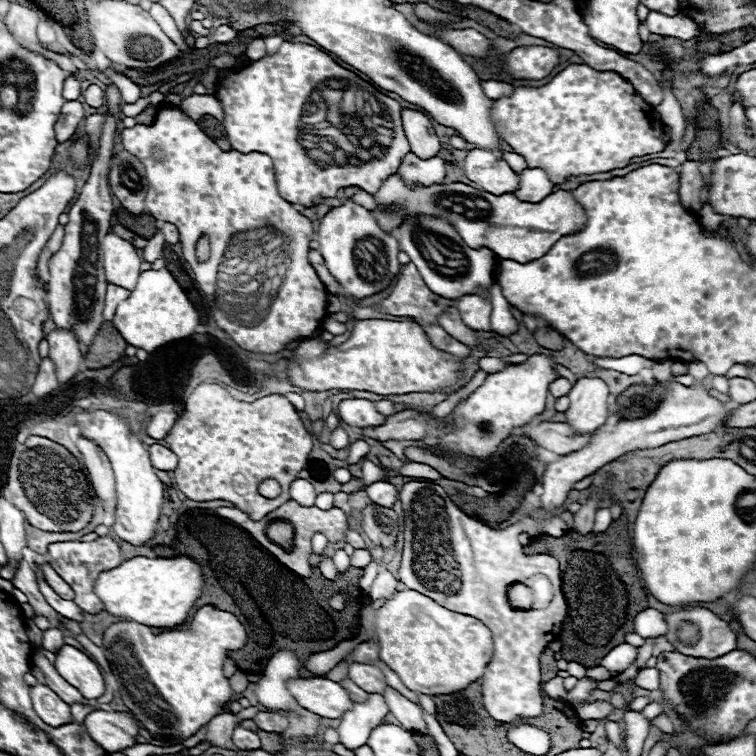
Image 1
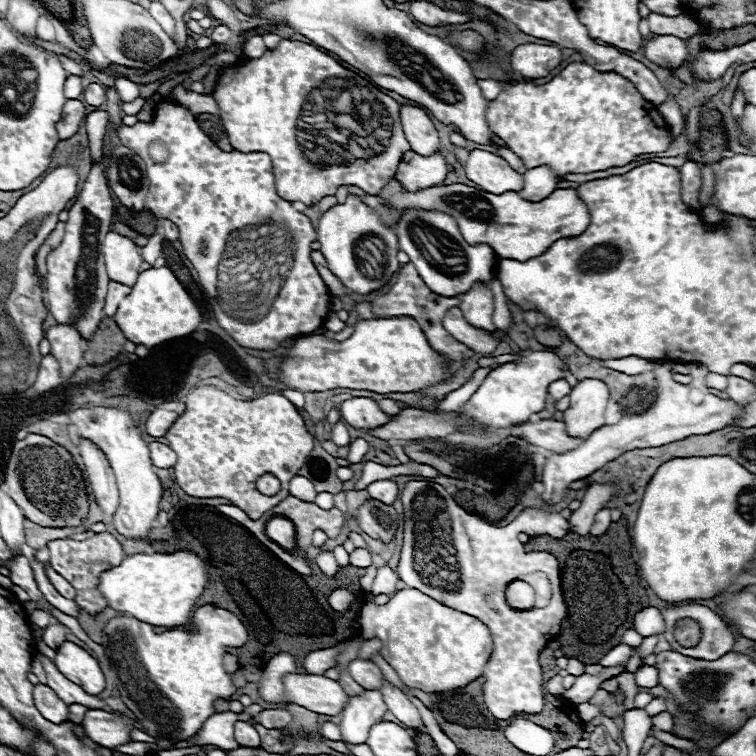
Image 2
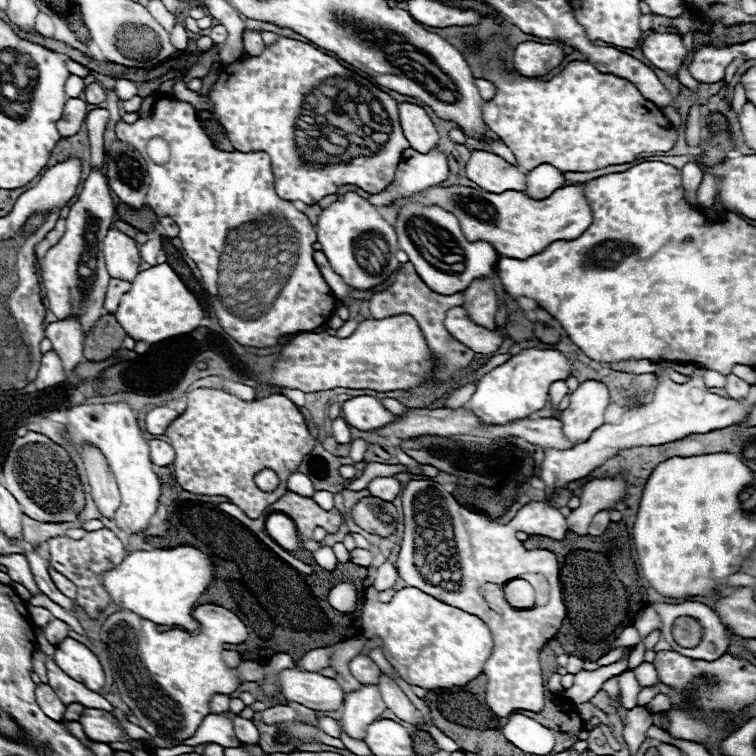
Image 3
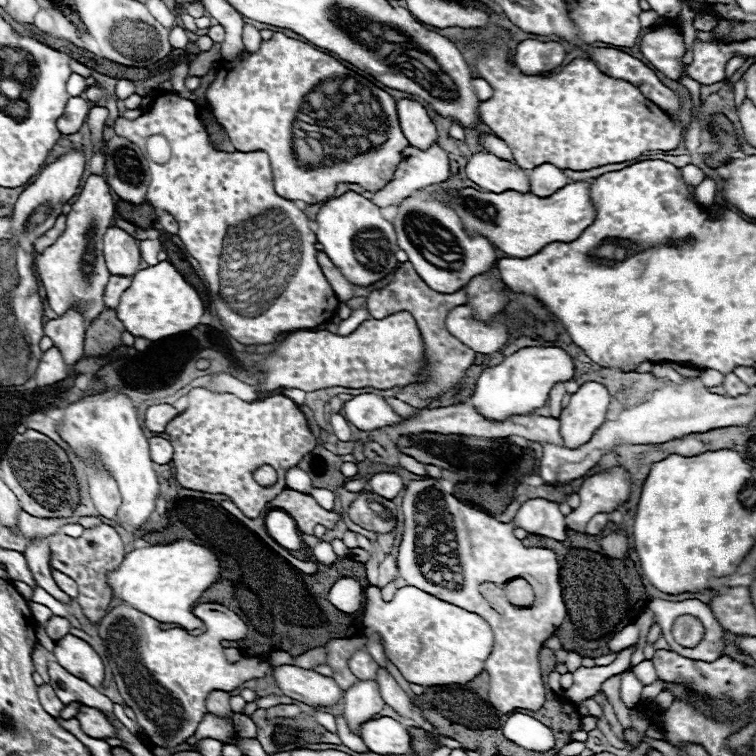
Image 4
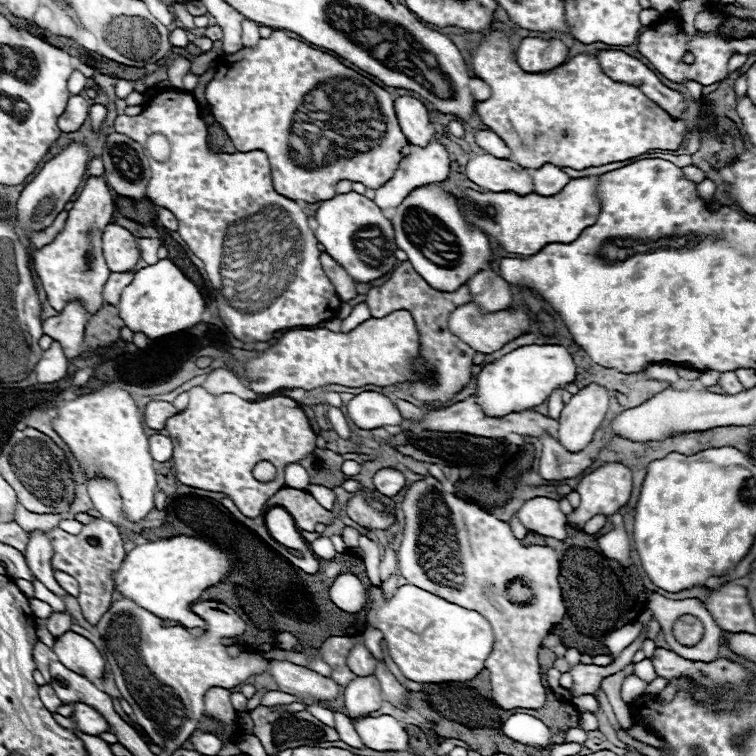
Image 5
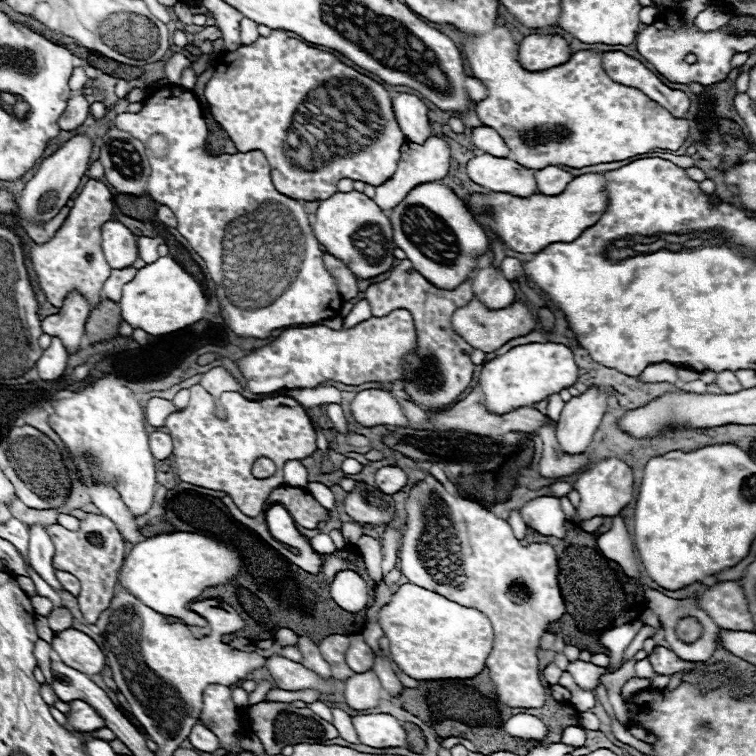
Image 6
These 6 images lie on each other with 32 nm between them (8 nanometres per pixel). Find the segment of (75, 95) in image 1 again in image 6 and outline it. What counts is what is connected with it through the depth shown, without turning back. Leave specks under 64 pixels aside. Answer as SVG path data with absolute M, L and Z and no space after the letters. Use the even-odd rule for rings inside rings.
M74 68L74 72L72 72L72 78L70 78L70 88L72 90L80 90L84 84L88 82L88 76L86 76L86 72L84 72L84 68Z

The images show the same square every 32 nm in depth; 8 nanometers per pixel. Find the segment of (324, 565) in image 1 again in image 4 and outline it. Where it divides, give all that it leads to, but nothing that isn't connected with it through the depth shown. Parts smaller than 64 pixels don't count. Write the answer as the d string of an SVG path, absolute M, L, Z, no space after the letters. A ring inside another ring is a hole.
M318 540L316 546L312 548L312 556L320 562L320 564L332 564L336 560L336 552L332 548L330 542L326 540Z

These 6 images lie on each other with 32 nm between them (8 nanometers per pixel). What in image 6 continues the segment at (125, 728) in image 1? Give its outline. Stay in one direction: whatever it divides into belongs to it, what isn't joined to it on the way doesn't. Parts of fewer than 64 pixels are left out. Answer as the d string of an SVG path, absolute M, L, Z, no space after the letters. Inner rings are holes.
M72 700L70 704L70 712L66 714L68 724L66 728L70 728L70 732L90 732L96 728L104 726L104 720L98 716L98 712L86 704L84 700Z

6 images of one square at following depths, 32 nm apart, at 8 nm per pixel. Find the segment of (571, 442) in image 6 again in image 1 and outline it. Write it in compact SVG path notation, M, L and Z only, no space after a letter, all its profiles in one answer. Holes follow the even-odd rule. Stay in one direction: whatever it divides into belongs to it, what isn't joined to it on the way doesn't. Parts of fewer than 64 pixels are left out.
M580 378L568 392L570 408L566 414L566 424L578 434L592 434L606 420L608 386L600 378Z

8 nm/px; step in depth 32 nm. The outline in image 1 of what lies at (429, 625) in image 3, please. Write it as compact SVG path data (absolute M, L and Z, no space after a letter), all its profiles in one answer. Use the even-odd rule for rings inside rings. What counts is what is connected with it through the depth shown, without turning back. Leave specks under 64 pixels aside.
M414 590L396 592L386 604L376 610L374 616L376 636L380 640L380 658L398 674L406 688L422 694L450 694L466 688L474 680L484 676L486 664L492 660L492 634L490 630L476 618L460 612L446 610L444 606L436 604L428 596L422 596Z

